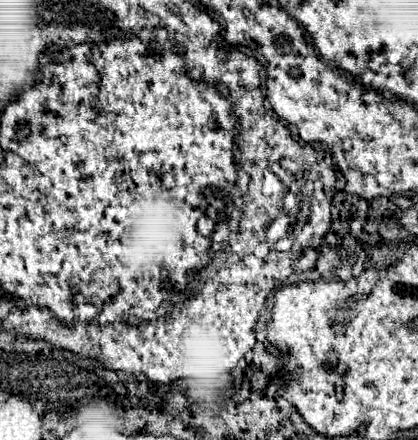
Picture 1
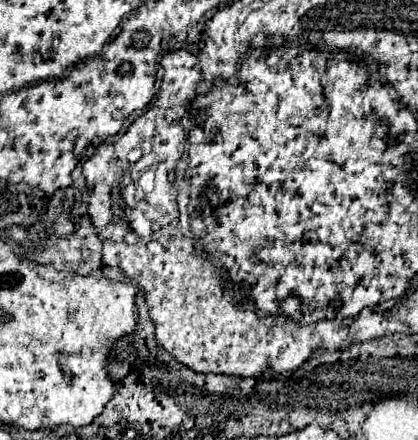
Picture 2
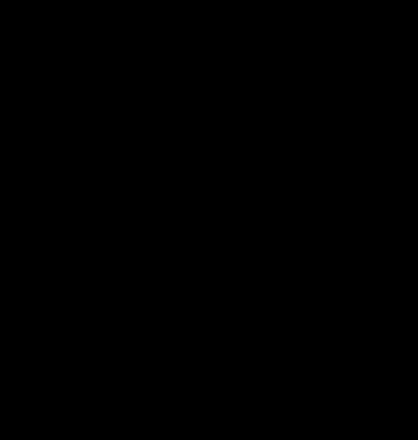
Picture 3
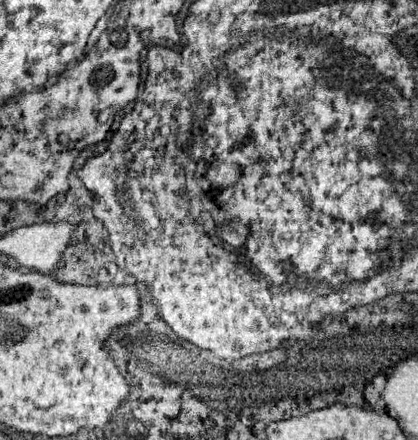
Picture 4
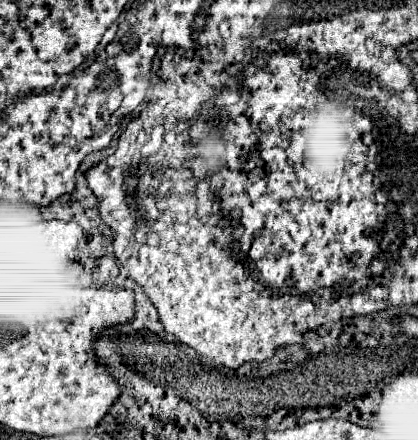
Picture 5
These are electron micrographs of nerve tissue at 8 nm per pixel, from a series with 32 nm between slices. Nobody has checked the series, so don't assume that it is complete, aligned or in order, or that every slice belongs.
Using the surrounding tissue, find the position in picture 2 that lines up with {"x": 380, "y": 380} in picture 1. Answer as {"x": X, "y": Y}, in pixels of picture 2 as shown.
{"x": 29, "y": 370}

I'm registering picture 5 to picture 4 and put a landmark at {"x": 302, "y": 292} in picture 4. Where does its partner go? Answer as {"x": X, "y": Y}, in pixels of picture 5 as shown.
{"x": 302, "y": 303}

